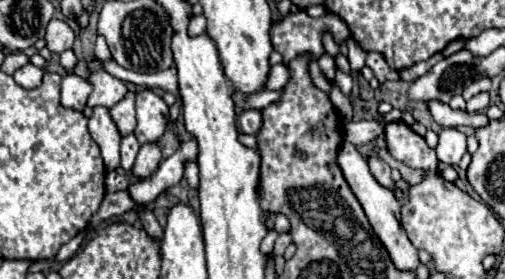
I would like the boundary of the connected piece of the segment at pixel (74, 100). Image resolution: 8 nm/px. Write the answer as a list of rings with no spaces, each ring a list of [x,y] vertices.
[[[67,74],[61,84],[61,104],[73,110],[83,110],[87,104],[87,96],[93,92],[93,86],[77,76],[77,74]]]

